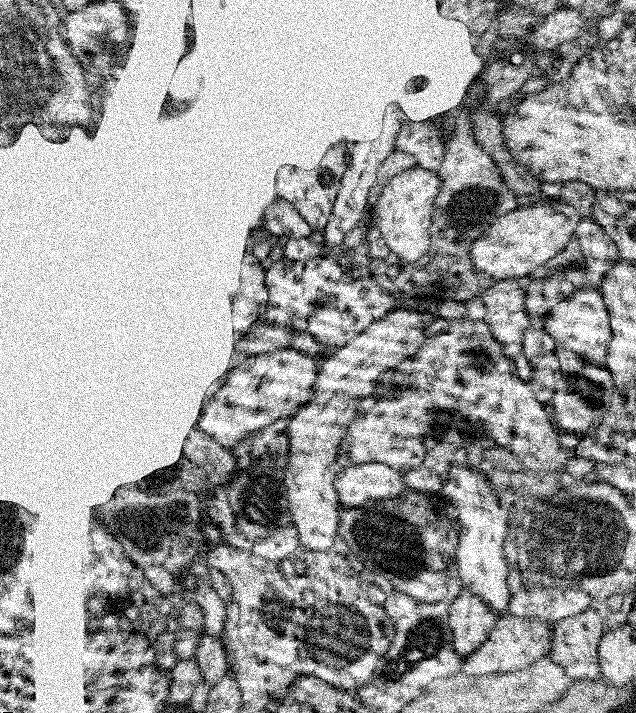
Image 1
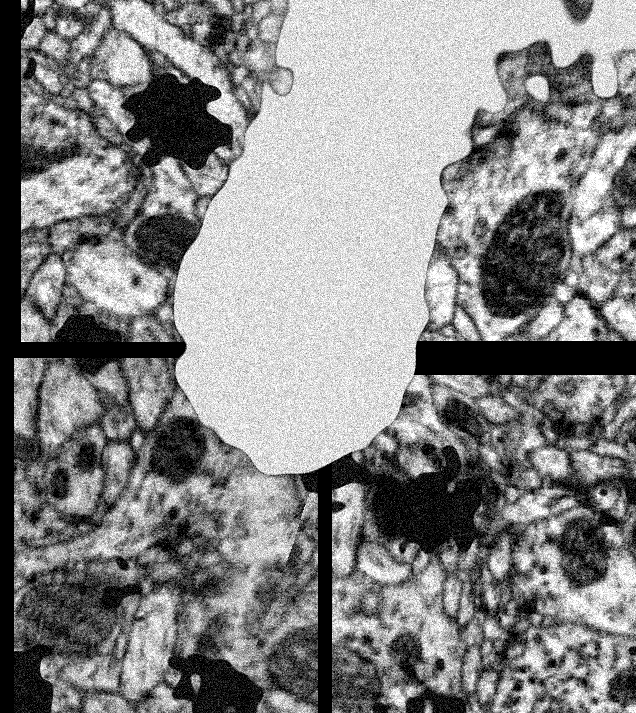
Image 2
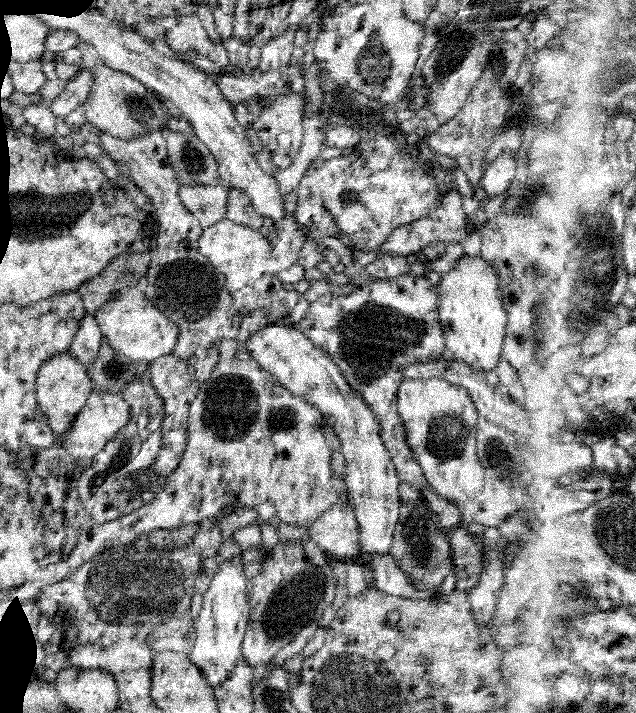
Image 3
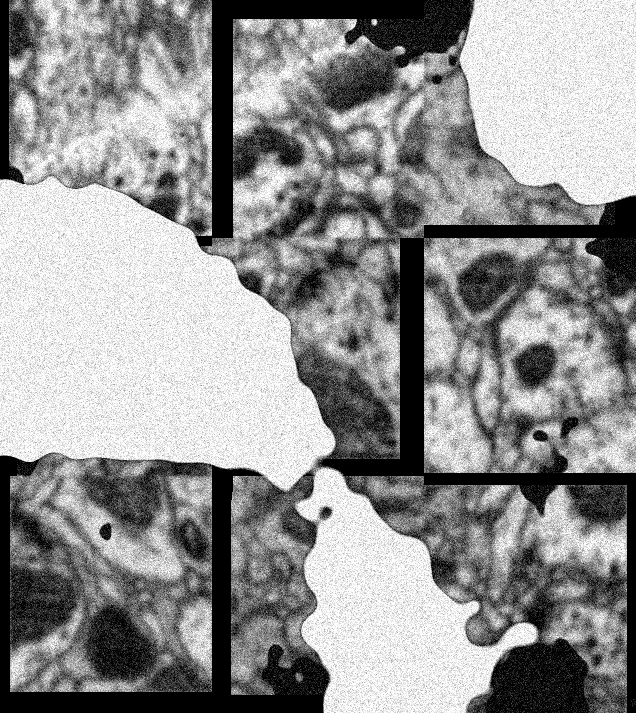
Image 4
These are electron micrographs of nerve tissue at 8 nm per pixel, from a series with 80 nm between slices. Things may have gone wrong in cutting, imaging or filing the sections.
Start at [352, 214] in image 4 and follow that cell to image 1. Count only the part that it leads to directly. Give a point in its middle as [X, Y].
[363, 485]

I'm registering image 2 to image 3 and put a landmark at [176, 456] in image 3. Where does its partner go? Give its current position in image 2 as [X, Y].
[115, 496]

